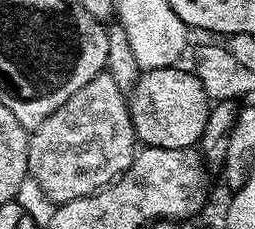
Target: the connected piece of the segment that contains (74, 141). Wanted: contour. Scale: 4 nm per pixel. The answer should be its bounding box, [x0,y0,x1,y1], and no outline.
[29,71,137,204]

